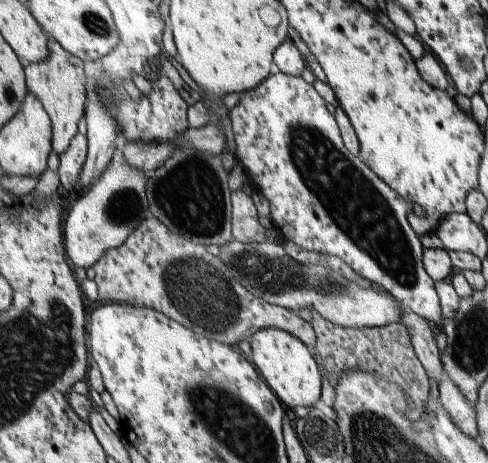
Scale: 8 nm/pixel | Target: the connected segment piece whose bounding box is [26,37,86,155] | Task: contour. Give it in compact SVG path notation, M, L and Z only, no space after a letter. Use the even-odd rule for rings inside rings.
M49 37L51 42L51 53L46 60L39 63L29 63L27 70L28 90L43 100L51 118L52 126L55 127L55 149L56 154L66 152L78 132L78 122L84 116L86 96L84 96L84 70L82 70L82 59L64 50L59 42Z

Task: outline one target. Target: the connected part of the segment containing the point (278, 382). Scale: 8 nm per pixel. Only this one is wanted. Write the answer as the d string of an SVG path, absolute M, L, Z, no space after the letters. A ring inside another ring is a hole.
M279 328L260 329L249 339L252 348L252 362L259 367L260 374L267 379L268 386L281 398L284 399L288 408L293 411L296 408L306 408L320 401L320 393L322 392L322 377L318 370L317 362L310 353L310 349L296 338L296 335L290 334L288 331Z

